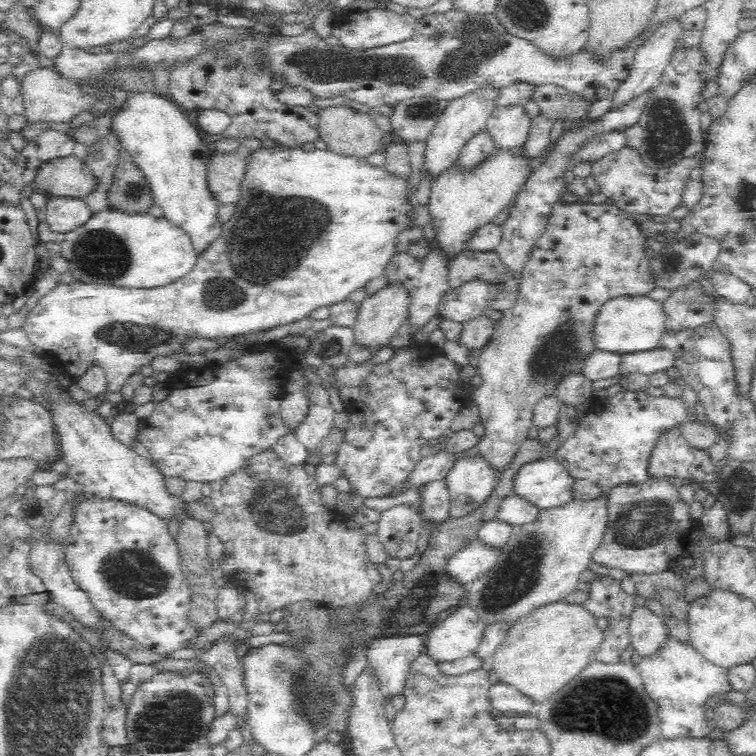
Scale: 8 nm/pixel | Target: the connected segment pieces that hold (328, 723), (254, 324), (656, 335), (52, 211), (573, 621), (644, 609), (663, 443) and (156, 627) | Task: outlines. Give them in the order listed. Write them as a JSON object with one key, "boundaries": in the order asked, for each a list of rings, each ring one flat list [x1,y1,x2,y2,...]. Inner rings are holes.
{"boundaries":[[[562,398,558,399,558,435,548,442,542,442,538,437,527,438,502,481,494,486,488,500,469,515,462,518,450,517,442,526,438,526,431,533,427,550,415,567,405,573,400,582,397,581,390,590,379,595,371,605,364,604,364,608,343,608,300,601,283,608,284,634,288,638,282,642,281,647,289,650,291,656,299,656,301,660,298,672,294,673,290,695,292,703,298,707,300,717,310,725,314,733,324,728,324,732,346,734,351,709,355,704,352,694,355,688,345,681,346,672,358,652,366,652,374,640,425,637,440,617,463,601,465,589,458,588,445,578,445,560,449,554,476,539,480,528,496,518,500,503,511,493,512,480,518,467,531,460,555,457,556,448,574,430,578,424,578,420,573,419,576,416,576,406,570,406]],[[276,146,274,148,245,149,246,154,243,159,243,173,240,181,240,192,238,202,234,204,234,214,228,222,222,223,218,236,206,245,200,252,197,264,192,272,182,278,175,280,172,284,158,288,128,288,115,286,114,284,92,284,90,282,74,280,70,284,59,283,56,288,40,297,34,308,32,308,28,318,26,318,26,333,29,337,29,344,32,347,39,347,48,351,52,359,60,360,60,366,67,370,73,378,86,374,90,368,99,368,107,380,107,390,114,392,120,390,134,373,142,366,150,366,154,358,158,356,177,355,183,352,184,344,190,340,200,340,200,338,214,340,233,340,241,336,250,334,262,334,278,326,286,326,304,320,312,310,322,308,322,306,332,306,348,298,348,295,358,288,362,288,372,278,380,277,384,274,384,268,392,258,394,252,394,242,396,236,406,229,411,222,407,219,407,213,411,211,413,204,406,189,406,180,396,180,380,168,372,166,367,159,352,158,351,156,340,156,331,150,315,149,312,151,301,148,288,148]],[[646,294,638,296,620,295,605,300,593,316,590,337,594,349,614,354,647,352,658,348,665,330,665,314,662,304]],[[74,197,49,198,45,214,49,228,58,233,77,230,93,218,83,198]],[[545,604,513,622,504,644,490,657,488,668,495,682,508,684,539,704,596,661,602,642,598,621,581,605]],[[637,604,632,607,629,620,631,652,645,655,654,652,667,637,661,617,654,614,649,605]],[[679,426,665,430,658,437,650,457,649,473,652,477,689,478,699,485,714,481,716,470,704,450,688,444]],[[78,492,77,494,69,494,68,499,71,499,71,519,69,520,67,539,62,546,62,554,63,563,66,565,70,578,76,585,76,588,87,594,89,601,93,604,93,608,99,612,100,616,103,616,104,619,112,624,113,631,121,632,128,638,139,642,142,646,156,651,157,653,169,654,176,649,182,648,184,643,194,638,198,632,193,632,185,619,185,614,189,609,189,596,191,594,189,588,186,586,185,580,183,580,181,572,179,571,177,544,174,537,172,537,172,532,170,532,168,524,166,524,166,519,150,512,147,508,136,503,95,496,93,493]]]}

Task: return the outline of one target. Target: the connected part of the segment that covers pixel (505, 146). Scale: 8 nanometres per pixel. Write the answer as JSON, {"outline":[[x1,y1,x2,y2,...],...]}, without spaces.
{"outline":[[522,106,494,108,485,122,485,131,499,152,522,148,531,130,531,119]]}

